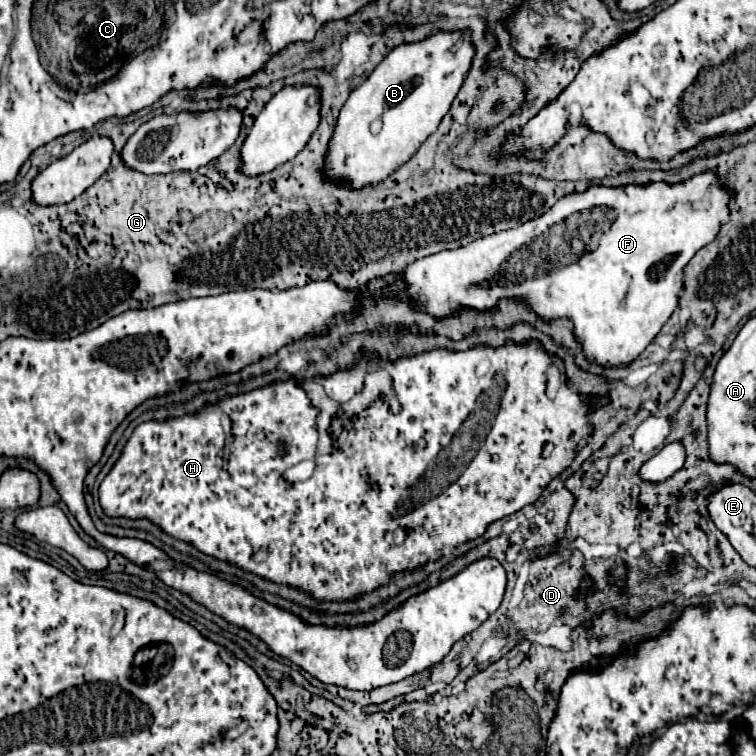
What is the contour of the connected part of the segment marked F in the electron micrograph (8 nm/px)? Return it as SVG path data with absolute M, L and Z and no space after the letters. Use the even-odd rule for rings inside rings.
M704 173L698 175L690 181L678 183L678 185L664 185L664 183L652 183L648 187L620 187L620 189L610 189L610 187L590 187L584 193L576 193L576 195L566 195L562 197L548 213L544 213L544 217L538 217L534 221L528 221L516 229L508 229L508 231L500 231L482 239L476 239L472 243L468 243L466 247L458 247L458 249L444 249L440 253L416 259L414 263L410 263L404 271L400 273L388 273L384 277L376 277L372 281L366 283L368 293L372 295L372 303L378 303L382 295L378 295L380 289L388 289L388 287L396 287L396 283L402 283L404 287L396 287L390 291L388 297L398 297L402 299L414 299L418 297L424 307L426 313L430 313L434 319L444 319L450 317L454 313L458 313L460 309L476 309L476 311L496 311L498 309L498 301L502 299L516 299L522 301L530 311L534 311L542 321L550 323L554 319L560 317L568 317L574 323L574 337L576 341L582 345L584 355L600 365L600 367L618 367L618 365L630 365L656 337L656 333L662 329L662 325L668 321L668 317L672 315L672 311L678 305L678 295L684 283L684 265L690 261L690 257L696 253L696 249L704 247L708 241L712 241L720 229L720 225L724 221L728 221L728 199L730 199L730 191L720 189L716 183L716 175L712 173Z

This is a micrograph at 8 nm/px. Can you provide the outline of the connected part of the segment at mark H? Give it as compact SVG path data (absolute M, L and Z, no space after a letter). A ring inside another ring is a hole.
M508 343L506 347L500 349L470 349L466 353L452 353L452 351L430 351L420 357L410 357L410 359L400 359L396 363L390 363L388 373L394 379L394 387L400 395L400 405L402 411L400 415L392 415L390 407L386 405L384 399L376 399L368 405L364 413L360 413L356 419L348 423L340 423L338 419L332 419L330 435L334 439L334 449L330 455L316 455L316 443L318 443L318 429L316 429L316 409L310 405L310 399L304 395L300 383L284 381L284 383L274 383L264 389L256 389L246 395L236 395L220 401L218 405L206 405L202 411L196 415L186 415L178 419L170 419L164 423L142 423L134 429L130 441L124 447L122 457L114 465L114 469L106 475L106 479L100 485L100 505L106 515L110 517L146 517L160 525L166 533L192 543L196 549L202 553L208 553L218 559L226 559L236 563L238 567L252 571L268 581L276 583L288 583L304 589L316 599L328 599L328 601L344 601L344 599L354 599L360 593L372 591L378 585L384 585L390 581L390 577L398 571L404 569L416 569L424 563L428 563L434 557L440 557L444 549L454 549L460 543L466 543L478 535L484 533L484 529L506 515L512 515L520 511L524 505L534 503L540 495L540 489L558 473L568 467L576 455L576 447L592 433L590 423L594 417L594 409L590 409L588 399L582 395L574 395L570 391L570 385L566 383L566 375L562 371L562 363L550 355L546 355L538 343L528 343L528 345L514 345ZM220 413L228 413L232 419L232 453L228 457L228 465L222 465L222 445L224 445L224 435L222 435L222 425L220 425ZM544 443L554 443L554 453L548 459L540 457L542 445ZM314 459L316 461L316 471L308 481L300 483L288 483L280 475L284 469L306 461ZM408 501L408 509L400 513L400 505ZM396 527L402 527L408 531L402 543L396 543ZM258 549L266 549L268 557L264 561L254 561L252 555Z

